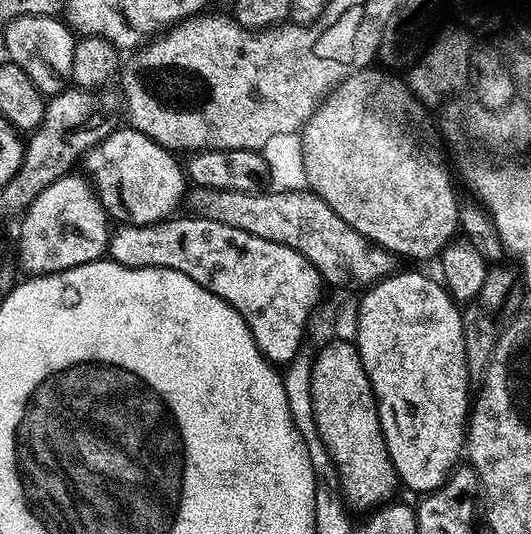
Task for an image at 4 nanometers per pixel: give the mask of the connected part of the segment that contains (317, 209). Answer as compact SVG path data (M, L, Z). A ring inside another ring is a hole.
M194 188L189 193L188 204L190 200L191 206L194 207L193 215L197 219L220 222L224 226L232 226L244 230L248 234L256 234L256 238L280 242L284 246L296 250L304 259L312 262L312 266L319 272L327 285L346 284L351 280L354 284L369 286L378 283L382 277L391 275L392 257L390 253L378 247L377 244L365 240L356 230L352 230L352 226L348 226L348 222L344 222L344 218L340 218L336 214L336 210L332 210L332 206L328 206L328 202L321 200L315 192L309 190L300 192L271 191L270 196L258 195L254 192L216 192L209 188Z

